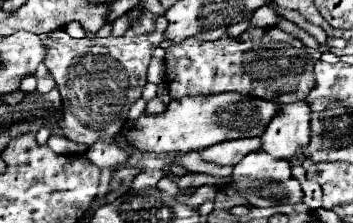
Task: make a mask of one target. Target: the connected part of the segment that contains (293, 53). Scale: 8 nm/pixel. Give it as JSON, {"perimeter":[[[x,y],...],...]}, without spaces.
{"perimeter":[[[248,28],[236,38],[222,36],[214,42],[196,42],[186,38],[180,44],[172,44],[166,50],[166,84],[170,98],[238,92],[254,98],[274,100],[278,104],[290,104],[306,100],[314,88],[314,64],[322,52],[304,46],[298,38],[282,32],[280,28]]]}

